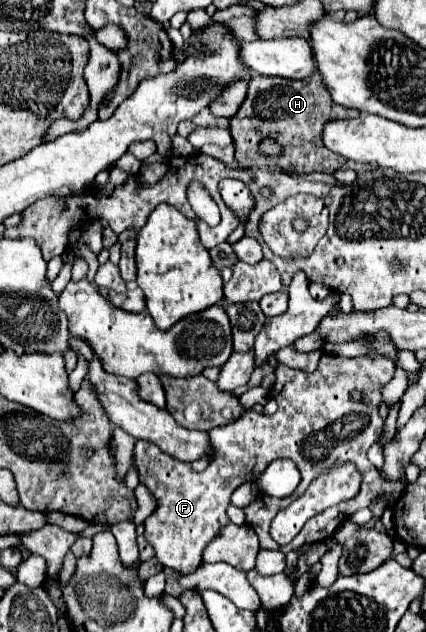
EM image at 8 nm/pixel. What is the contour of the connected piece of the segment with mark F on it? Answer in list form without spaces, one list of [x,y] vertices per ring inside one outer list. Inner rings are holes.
[[[327,352],[321,356],[317,370],[311,374],[279,364],[275,370],[277,380],[271,388],[271,396],[279,404],[277,412],[273,416],[249,412],[237,422],[212,429],[209,437],[217,456],[213,456],[211,464],[203,472],[193,472],[191,464],[169,458],[169,454],[165,454],[159,446],[153,446],[153,442],[137,440],[133,458],[137,462],[135,466],[139,472],[139,482],[145,484],[159,500],[157,510],[145,520],[145,538],[155,548],[155,556],[161,566],[173,568],[179,574],[195,572],[201,564],[201,550],[205,548],[205,542],[209,542],[209,538],[213,538],[213,534],[217,534],[229,522],[225,508],[229,506],[231,492],[243,482],[257,480],[257,474],[261,474],[261,470],[265,470],[265,466],[275,458],[291,458],[301,472],[301,482],[290,496],[278,499],[278,505],[277,498],[259,496],[245,506],[245,520],[259,536],[259,546],[263,550],[281,550],[283,554],[289,554],[303,544],[323,542],[349,514],[367,508],[379,492],[387,492],[388,505],[396,502],[409,482],[381,480],[377,468],[367,460],[367,450],[379,440],[383,430],[383,420],[379,416],[379,390],[393,378],[393,372],[395,364],[389,358],[343,358]],[[353,392],[361,394],[361,402],[353,402]],[[345,460],[353,460],[363,474],[363,484],[357,498],[334,505],[325,510],[325,514],[311,518],[293,542],[287,546],[277,546],[269,538],[269,522],[273,520],[273,513],[302,496],[309,482],[319,472],[331,470]]]

